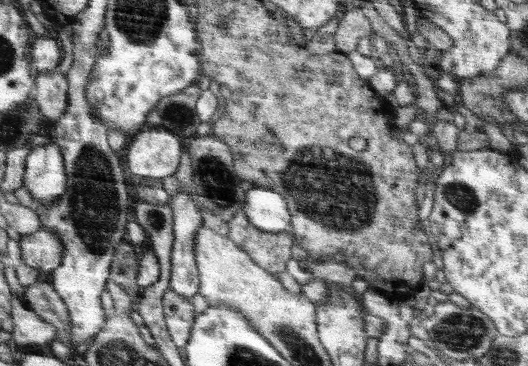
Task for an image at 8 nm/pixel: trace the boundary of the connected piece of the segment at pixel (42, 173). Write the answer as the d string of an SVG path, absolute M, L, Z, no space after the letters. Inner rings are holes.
M49 141L43 146L36 145L32 149L25 160L25 175L23 176L23 186L29 190L34 201L39 205L53 205L57 198L64 192L66 188L67 176L65 173L65 164L61 148L54 142Z

